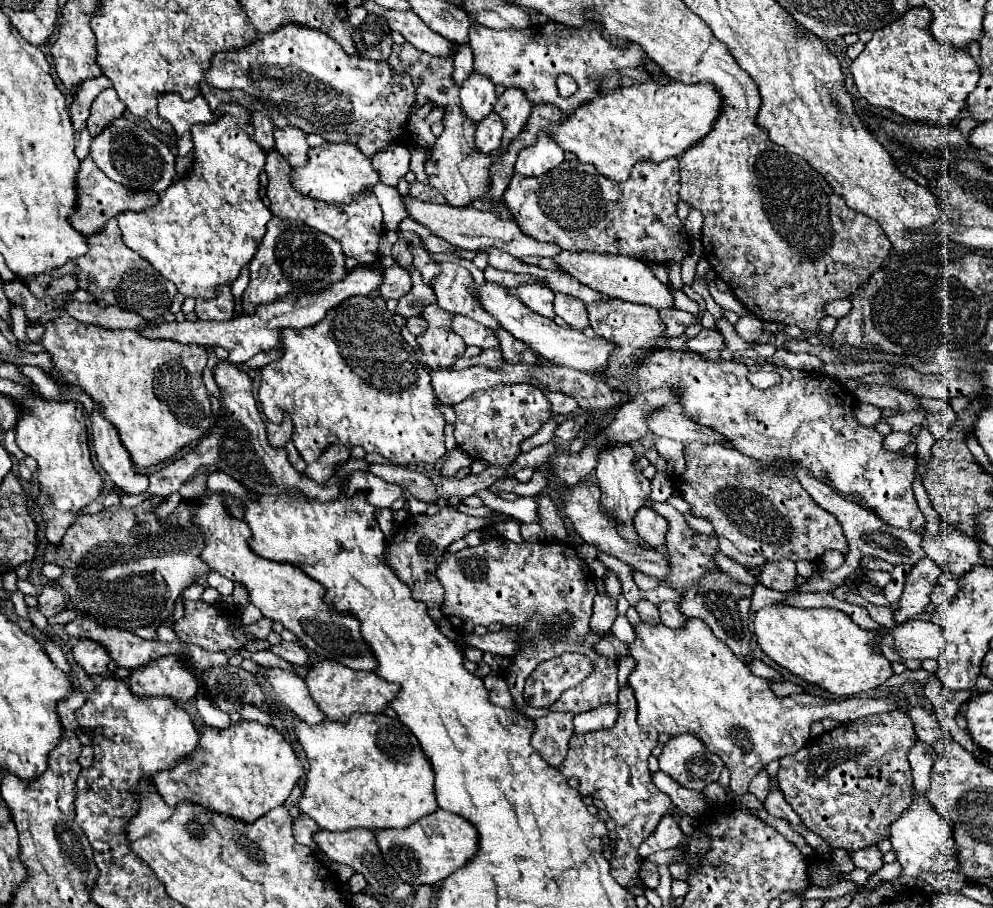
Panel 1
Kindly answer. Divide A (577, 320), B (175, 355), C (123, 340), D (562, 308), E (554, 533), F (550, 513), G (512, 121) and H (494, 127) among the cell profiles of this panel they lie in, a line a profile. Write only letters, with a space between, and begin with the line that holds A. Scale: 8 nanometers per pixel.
A D
B C
E F
G
H

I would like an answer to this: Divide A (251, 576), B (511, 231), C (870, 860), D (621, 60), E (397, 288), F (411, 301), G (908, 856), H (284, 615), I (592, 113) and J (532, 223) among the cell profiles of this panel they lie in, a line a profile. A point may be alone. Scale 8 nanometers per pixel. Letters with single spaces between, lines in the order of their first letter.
A H
B
C
D
E
F
G
I
J

